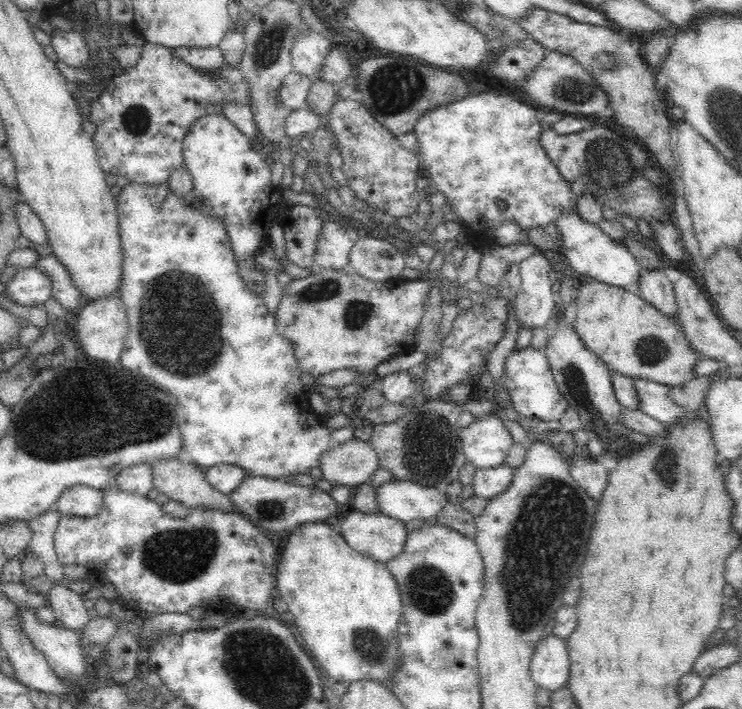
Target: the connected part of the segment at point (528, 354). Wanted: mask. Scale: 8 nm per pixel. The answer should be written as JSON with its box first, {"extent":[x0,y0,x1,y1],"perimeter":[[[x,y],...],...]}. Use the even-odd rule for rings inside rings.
{"extent":[500,345,568,421],"perimeter":[[[530,345],[524,349],[515,349],[506,359],[500,388],[509,397],[510,405],[518,417],[538,419],[541,421],[560,421],[568,407],[566,399],[557,387],[548,358],[545,354]]]}

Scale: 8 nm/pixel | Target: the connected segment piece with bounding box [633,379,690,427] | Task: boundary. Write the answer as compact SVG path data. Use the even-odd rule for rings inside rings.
M633 379L640 401L639 409L651 418L667 426L686 424L688 414L684 408L670 399L672 386L646 379Z

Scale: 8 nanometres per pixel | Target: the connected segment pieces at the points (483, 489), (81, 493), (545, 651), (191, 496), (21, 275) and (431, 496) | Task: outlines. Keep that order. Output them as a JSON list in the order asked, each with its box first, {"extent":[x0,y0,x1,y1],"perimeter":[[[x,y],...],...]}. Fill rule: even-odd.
[{"extent":[473,464,513,501],"perimeter":[[[508,464],[477,469],[473,478],[474,495],[489,501],[506,491],[512,479],[513,468]]]},{"extent":[54,485,102,516],"perimeter":[[[76,485],[67,488],[59,496],[54,508],[58,509],[62,516],[94,516],[96,512],[100,512],[102,498],[102,490],[86,485]]]},{"extent":[529,634,570,692],"perimeter":[[[550,634],[536,645],[529,673],[537,687],[554,692],[567,686],[570,667],[567,641]]]},{"extent":[153,457,234,512],"perimeter":[[[178,457],[153,464],[153,486],[169,500],[190,510],[202,507],[222,512],[234,511],[230,495],[208,485],[198,465],[185,464]]]},{"extent":[5,266,52,307],"perimeter":[[[37,266],[18,269],[12,281],[5,286],[6,295],[13,302],[25,307],[45,304],[52,298],[52,278]]]},{"extent":[375,479,448,523],"perimeter":[[[408,479],[403,481],[390,481],[382,486],[375,488],[379,510],[382,514],[388,515],[393,519],[400,520],[403,523],[410,520],[435,521],[439,512],[443,510],[444,505],[448,502],[444,492],[438,492],[436,487],[412,483]]]}]

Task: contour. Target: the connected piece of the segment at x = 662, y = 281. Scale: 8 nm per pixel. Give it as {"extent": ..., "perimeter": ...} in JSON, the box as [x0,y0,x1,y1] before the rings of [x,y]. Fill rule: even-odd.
{"extent":[636,260,678,320],"perimeter":[[[666,260],[660,261],[662,266],[655,271],[641,270],[640,282],[636,291],[637,296],[652,304],[661,314],[667,318],[676,320],[678,315],[675,291],[670,280],[664,274],[664,264],[670,264]]]}

